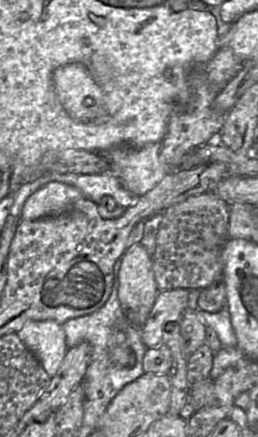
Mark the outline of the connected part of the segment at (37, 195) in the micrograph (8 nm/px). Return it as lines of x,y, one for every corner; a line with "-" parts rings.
51,181
35,191
25,202
20,220
56,217
68,212
83,194
76,187

